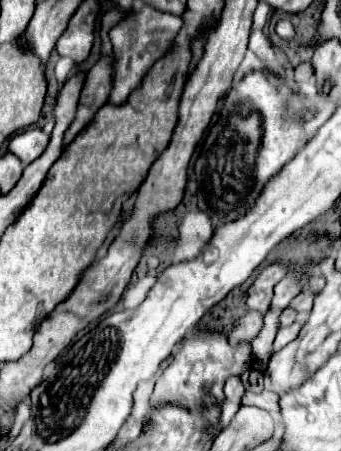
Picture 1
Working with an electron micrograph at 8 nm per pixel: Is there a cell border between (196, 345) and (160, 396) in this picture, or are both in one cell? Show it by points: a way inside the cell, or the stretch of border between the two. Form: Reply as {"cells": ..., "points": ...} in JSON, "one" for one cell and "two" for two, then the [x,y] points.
{"cells":"one","points":[[181,356]]}

